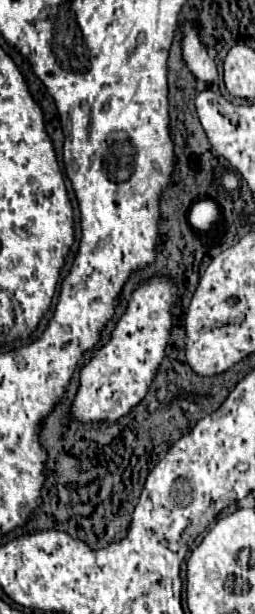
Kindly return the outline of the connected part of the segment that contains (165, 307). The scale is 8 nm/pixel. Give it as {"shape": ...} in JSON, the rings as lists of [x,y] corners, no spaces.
{"shape":[[[153,279],[133,293],[125,315],[117,321],[111,333],[111,341],[103,345],[87,365],[81,367],[81,383],[73,403],[73,415],[77,419],[115,421],[145,397],[163,359],[163,351],[169,339],[169,309],[173,297],[175,285],[167,279]]]}

